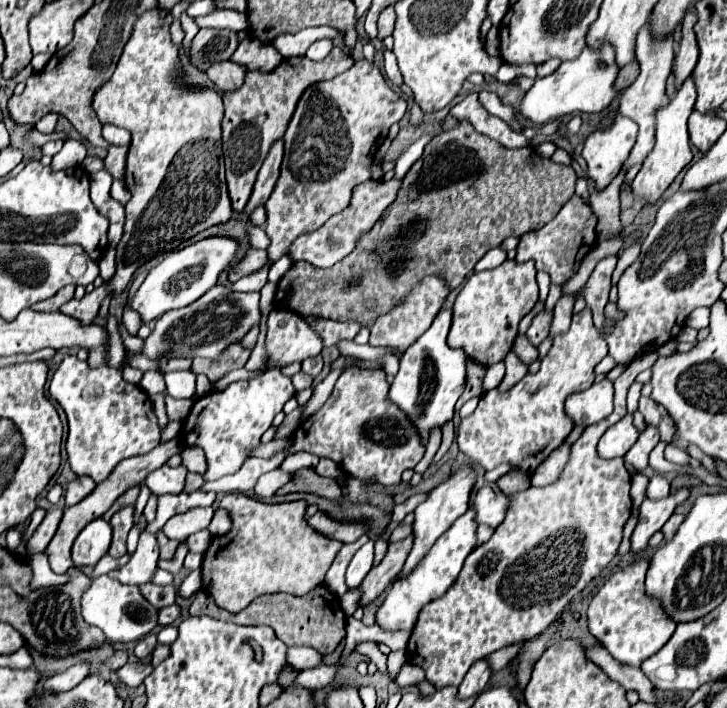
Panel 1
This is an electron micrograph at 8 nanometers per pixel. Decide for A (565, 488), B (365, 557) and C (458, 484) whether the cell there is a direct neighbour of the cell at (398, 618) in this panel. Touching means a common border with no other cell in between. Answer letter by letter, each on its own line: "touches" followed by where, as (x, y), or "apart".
A: touches (445, 591)
B: apart
C: touches (434, 543)

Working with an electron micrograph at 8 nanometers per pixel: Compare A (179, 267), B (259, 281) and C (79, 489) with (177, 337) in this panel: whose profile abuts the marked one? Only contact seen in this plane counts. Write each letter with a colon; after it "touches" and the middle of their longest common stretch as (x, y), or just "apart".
A: touches (186, 304)
B: touches (243, 291)
C: apart

